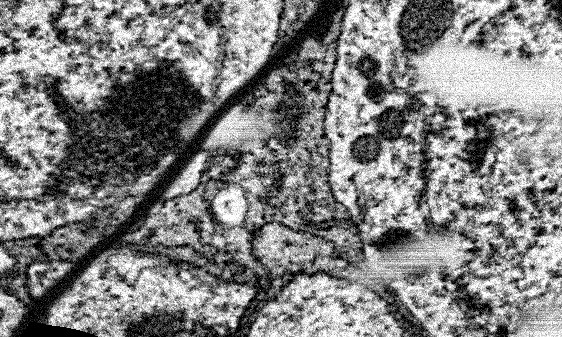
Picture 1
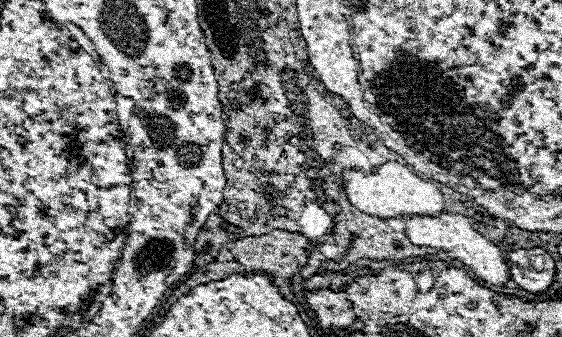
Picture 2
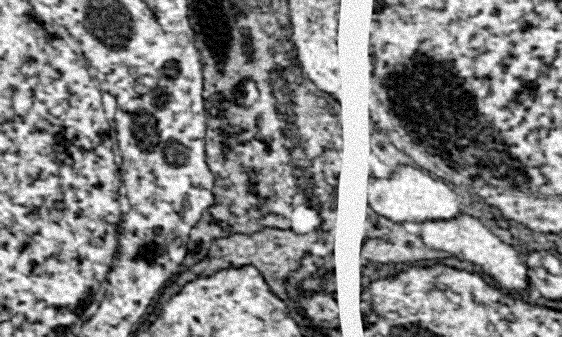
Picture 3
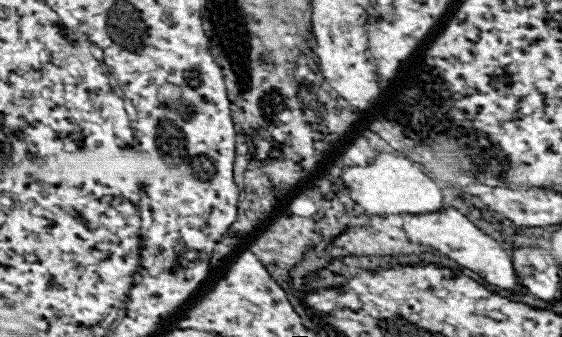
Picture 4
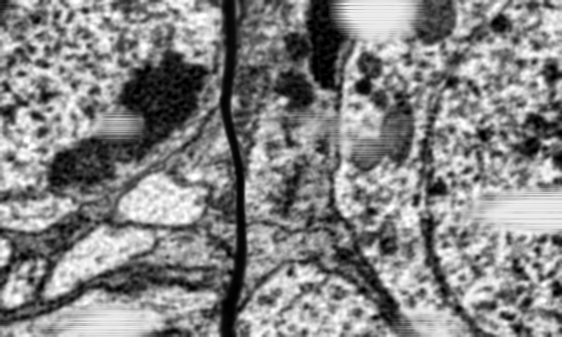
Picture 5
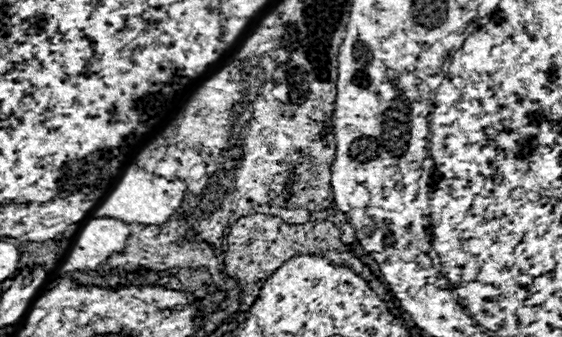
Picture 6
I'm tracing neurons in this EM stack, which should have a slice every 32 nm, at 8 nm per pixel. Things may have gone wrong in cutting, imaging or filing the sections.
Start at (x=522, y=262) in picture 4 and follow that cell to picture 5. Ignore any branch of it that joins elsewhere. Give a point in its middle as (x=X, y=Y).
(x=16, y=291)

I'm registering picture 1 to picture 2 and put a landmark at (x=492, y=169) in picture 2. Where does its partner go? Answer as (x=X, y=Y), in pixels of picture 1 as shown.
(x=78, y=177)

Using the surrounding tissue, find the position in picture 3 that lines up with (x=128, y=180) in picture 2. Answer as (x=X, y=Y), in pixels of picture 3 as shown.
(x=117, y=179)

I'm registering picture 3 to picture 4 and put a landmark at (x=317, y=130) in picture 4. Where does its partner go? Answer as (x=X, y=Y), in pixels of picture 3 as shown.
(x=284, y=112)

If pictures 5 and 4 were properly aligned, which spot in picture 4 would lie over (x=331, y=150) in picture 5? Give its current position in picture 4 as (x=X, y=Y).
(x=239, y=164)

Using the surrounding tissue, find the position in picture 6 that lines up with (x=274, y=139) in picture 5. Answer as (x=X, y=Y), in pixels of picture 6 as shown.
(x=272, y=132)

